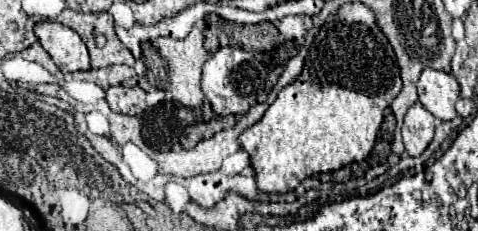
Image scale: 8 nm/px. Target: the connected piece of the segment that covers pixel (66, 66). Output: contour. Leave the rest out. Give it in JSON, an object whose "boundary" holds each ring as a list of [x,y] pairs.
{"boundary":[[[38,21],[34,25],[34,33],[62,73],[90,69],[88,49],[70,27],[56,21]]]}

